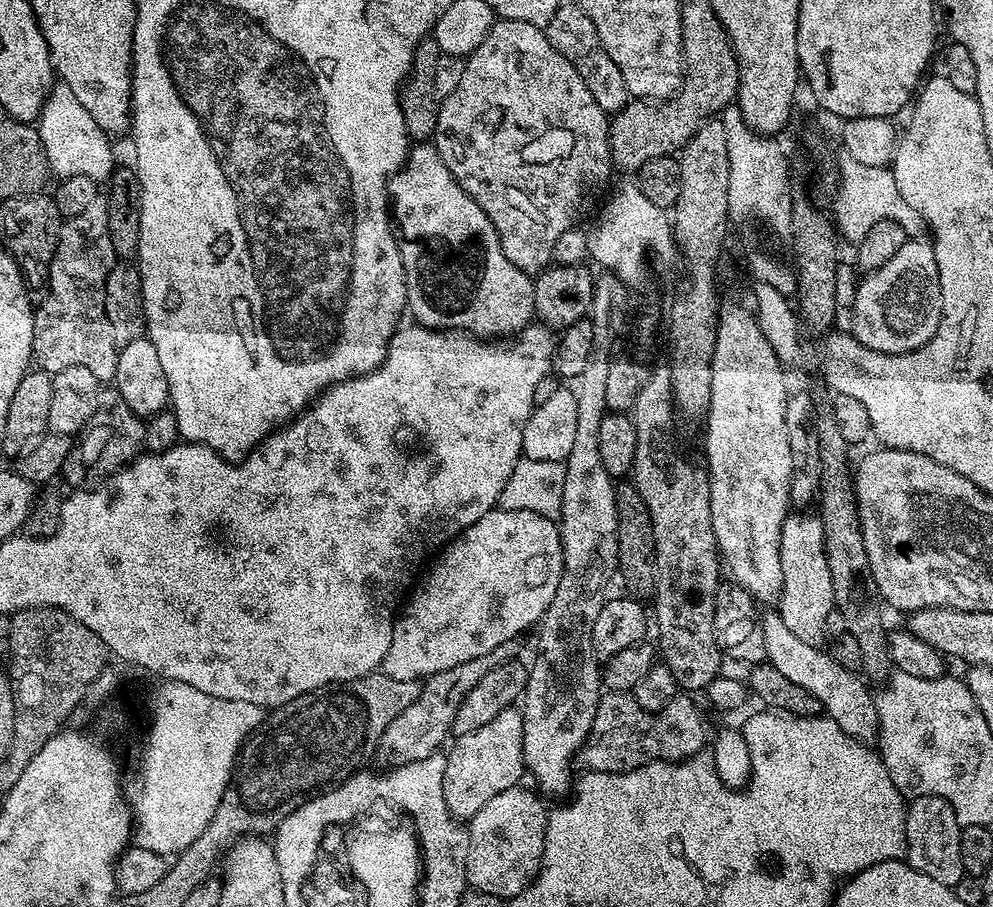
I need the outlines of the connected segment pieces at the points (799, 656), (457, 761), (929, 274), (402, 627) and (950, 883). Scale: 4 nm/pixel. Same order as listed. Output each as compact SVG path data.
M768 608L761 613L767 663L781 671L790 682L805 687L818 698L821 709L856 740L873 741L879 735L877 706L865 679L835 662L825 649L803 642L785 625L777 609Z
M513 706L502 710L498 718L486 722L479 730L465 736L455 737L453 746L446 752L444 761L446 770L438 786L439 795L444 796L447 815L460 822L471 820L494 794L510 790L525 779L526 769L522 754L522 734L524 733L524 714L519 707Z
M909 238L881 268L875 268L863 277L852 300L851 335L862 346L886 354L902 354L921 348L940 325L942 298L938 262L931 243L924 238Z
M497 507L495 510L487 512L482 518L478 518L478 522L474 522L455 540L445 544L435 559L431 561L431 564L433 563L432 569L425 574L424 581L420 585L417 583L411 589L413 592L412 597L410 597L411 592L407 597L407 600L409 599L408 605L405 608L403 605L402 611L395 617L390 650L386 650L386 658L382 665L382 670L390 678L423 681L427 677L438 674L438 670L450 670L450 666L458 666L461 662L470 662L470 658L482 658L486 654L490 654L490 650L494 650L494 646L502 646L502 642L510 642L520 638L524 632L520 620L529 620L532 626L539 625L550 606L550 602L554 602L554 594L558 594L558 582L562 578L562 570L564 569L564 555L562 554L562 542L557 521L553 517L543 516L530 510L510 510L502 507Z
M918 796L907 805L904 821L906 822L907 863L922 874L930 874L934 882L955 889L956 884L966 875L962 866L960 849L961 824L954 814L954 806L945 796Z

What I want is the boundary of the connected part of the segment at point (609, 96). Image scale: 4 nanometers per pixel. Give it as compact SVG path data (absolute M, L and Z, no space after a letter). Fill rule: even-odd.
M561 3L554 18L550 18L546 31L548 41L554 46L554 50L558 50L558 54L562 54L562 58L566 58L566 62L570 62L574 70L578 70L590 94L594 94L594 102L598 102L598 106L602 106L604 112L609 114L621 112L630 103L624 72L618 70L618 66L614 66L614 58L606 54L598 38L598 30L594 30L594 22L590 22L590 18L581 10L579 3Z

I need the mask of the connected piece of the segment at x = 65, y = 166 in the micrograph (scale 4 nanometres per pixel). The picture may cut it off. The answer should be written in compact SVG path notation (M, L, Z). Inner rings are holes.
M62 82L53 83L50 94L40 111L38 131L42 146L46 150L48 171L53 177L65 180L81 176L97 182L104 182L114 171L112 164L112 144L109 133L103 132L90 118L90 110L78 102L74 90Z

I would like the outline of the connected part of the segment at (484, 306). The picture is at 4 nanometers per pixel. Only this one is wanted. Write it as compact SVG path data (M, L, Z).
M417 143L409 151L404 165L388 181L388 202L406 278L406 308L419 327L463 330L477 338L512 338L533 323L533 277L506 258L490 218L486 218L482 206L458 186L454 174L450 174L446 162L442 162L431 143Z

